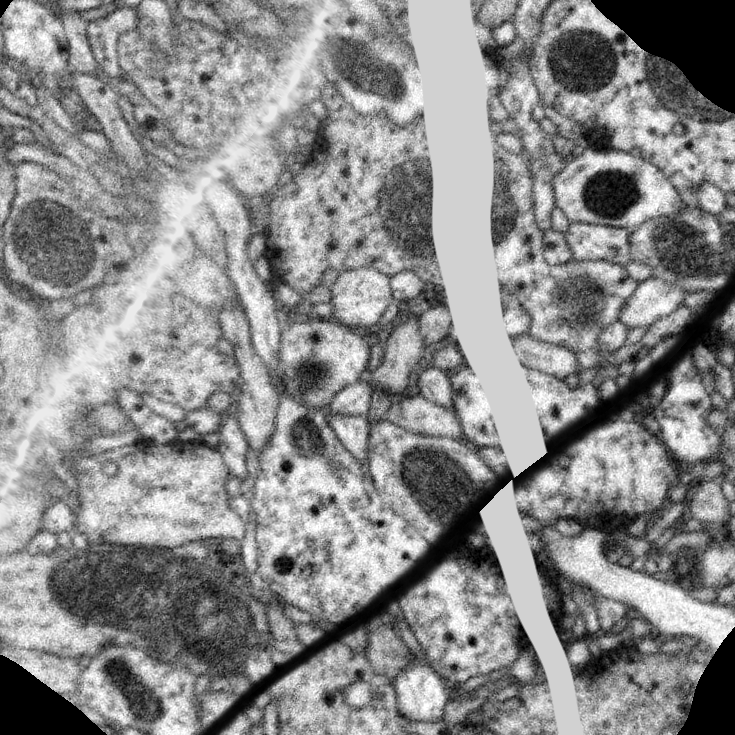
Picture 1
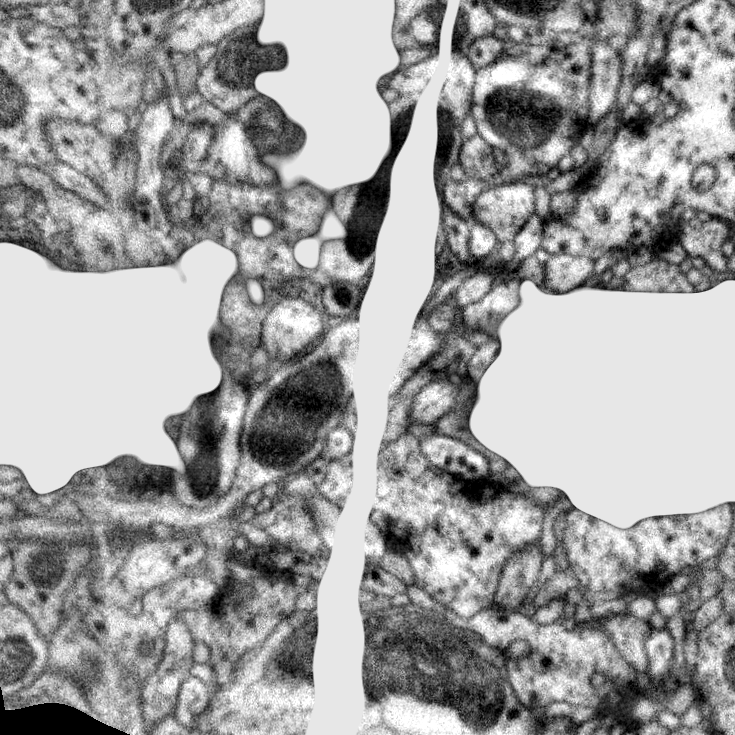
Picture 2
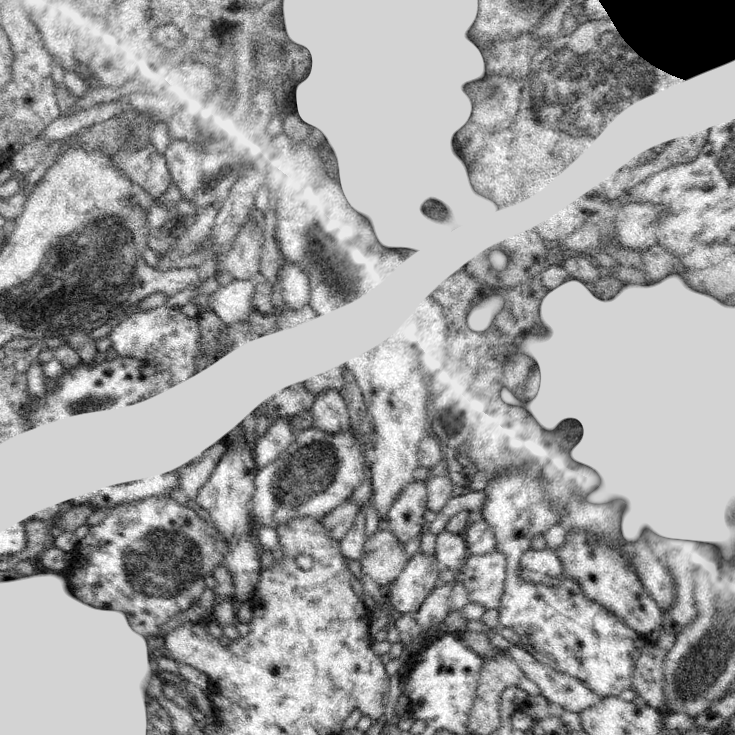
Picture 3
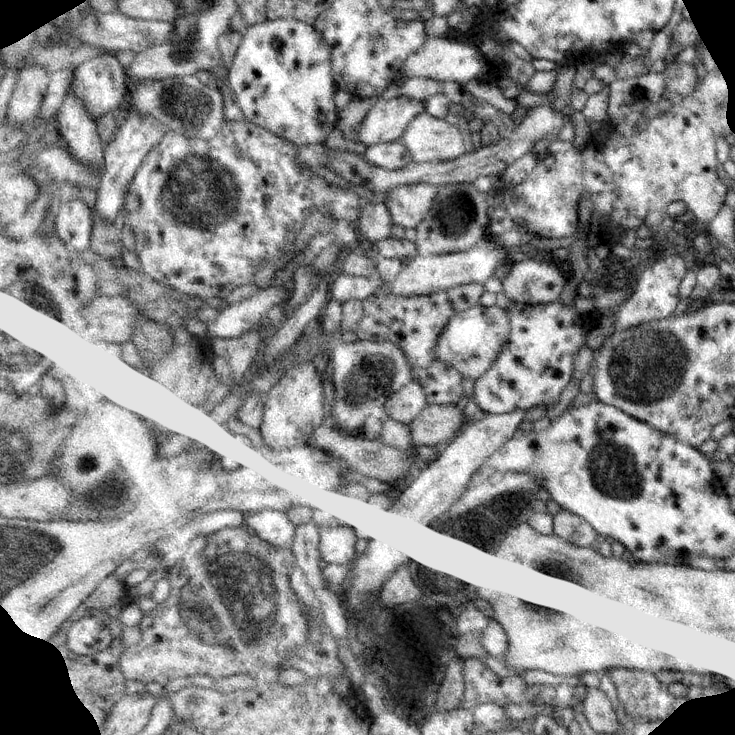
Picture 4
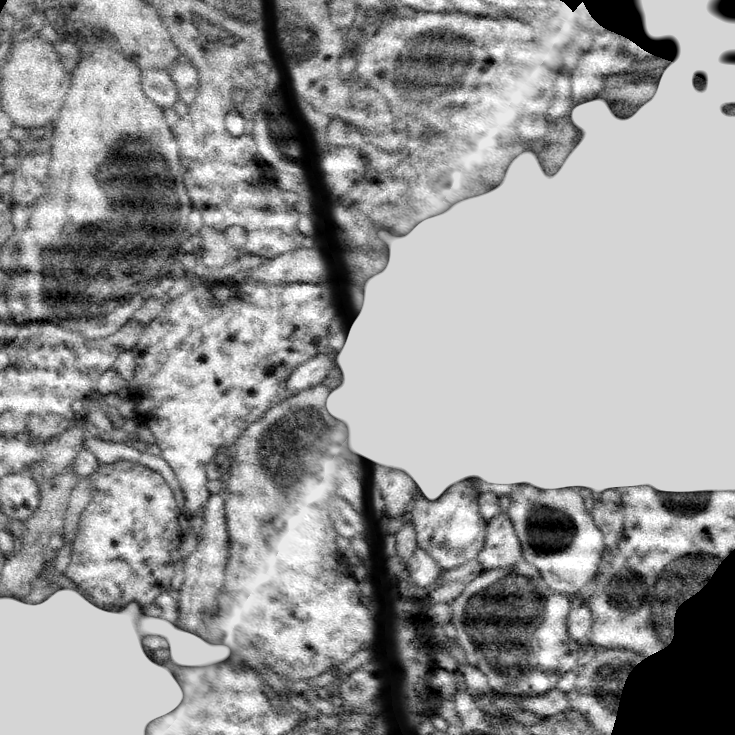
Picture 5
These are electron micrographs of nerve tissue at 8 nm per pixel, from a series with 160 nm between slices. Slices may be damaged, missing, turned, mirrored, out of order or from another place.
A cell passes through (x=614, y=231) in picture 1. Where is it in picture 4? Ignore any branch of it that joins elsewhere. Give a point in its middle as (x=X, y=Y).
(x=386, y=121)

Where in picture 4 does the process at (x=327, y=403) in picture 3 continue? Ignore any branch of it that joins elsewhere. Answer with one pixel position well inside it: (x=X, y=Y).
(x=404, y=405)

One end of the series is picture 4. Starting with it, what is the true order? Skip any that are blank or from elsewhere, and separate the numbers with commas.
4, 3, 2, 5, 1

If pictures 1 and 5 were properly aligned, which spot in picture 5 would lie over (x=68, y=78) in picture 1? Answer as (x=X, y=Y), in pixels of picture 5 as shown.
(x=614, y=48)

